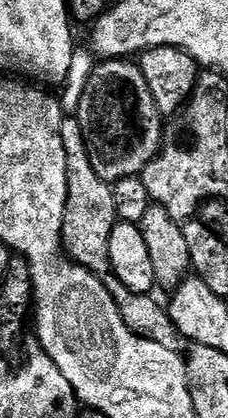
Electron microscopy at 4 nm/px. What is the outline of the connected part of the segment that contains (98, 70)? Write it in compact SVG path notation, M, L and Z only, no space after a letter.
M127 58L106 59L93 66L92 75L82 93L78 118L82 125L82 137L86 141L86 153L90 153L90 165L94 165L94 173L98 173L102 181L110 184L143 173L146 165L150 165L152 158L160 152L164 141L166 123L150 93L150 85L146 85L146 77L142 77L139 62Z

